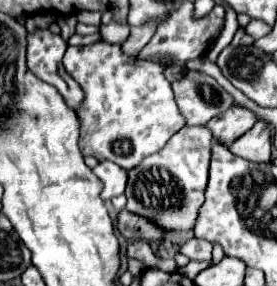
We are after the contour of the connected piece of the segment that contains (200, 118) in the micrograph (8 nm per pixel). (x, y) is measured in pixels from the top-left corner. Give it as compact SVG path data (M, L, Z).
M187 72L181 82L173 84L173 92L189 126L207 124L233 104L229 92L201 72Z

